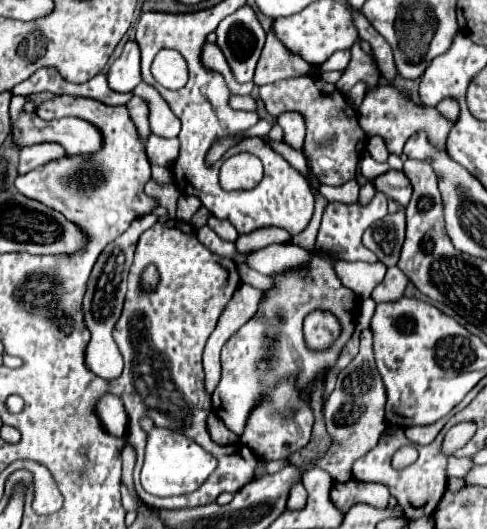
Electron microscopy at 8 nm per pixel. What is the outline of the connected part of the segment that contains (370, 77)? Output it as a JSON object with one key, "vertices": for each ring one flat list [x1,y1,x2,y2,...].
{"vertices":[[360,40,355,41,355,46,351,48,351,62,345,68,343,76,335,84,339,92,349,92,357,82,365,82,367,90,379,86,379,72,377,64,371,56,367,56,360,46]]}

